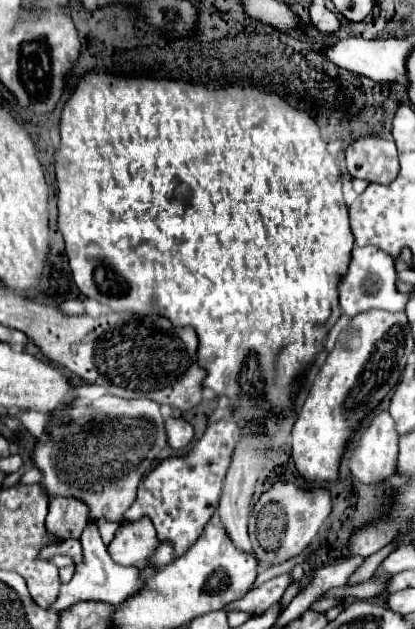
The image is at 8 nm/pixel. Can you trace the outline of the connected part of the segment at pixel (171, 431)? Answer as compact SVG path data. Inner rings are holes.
M166 419L166 435L168 435L168 445L172 449L184 449L192 437L194 437L194 429L188 421L184 419Z

